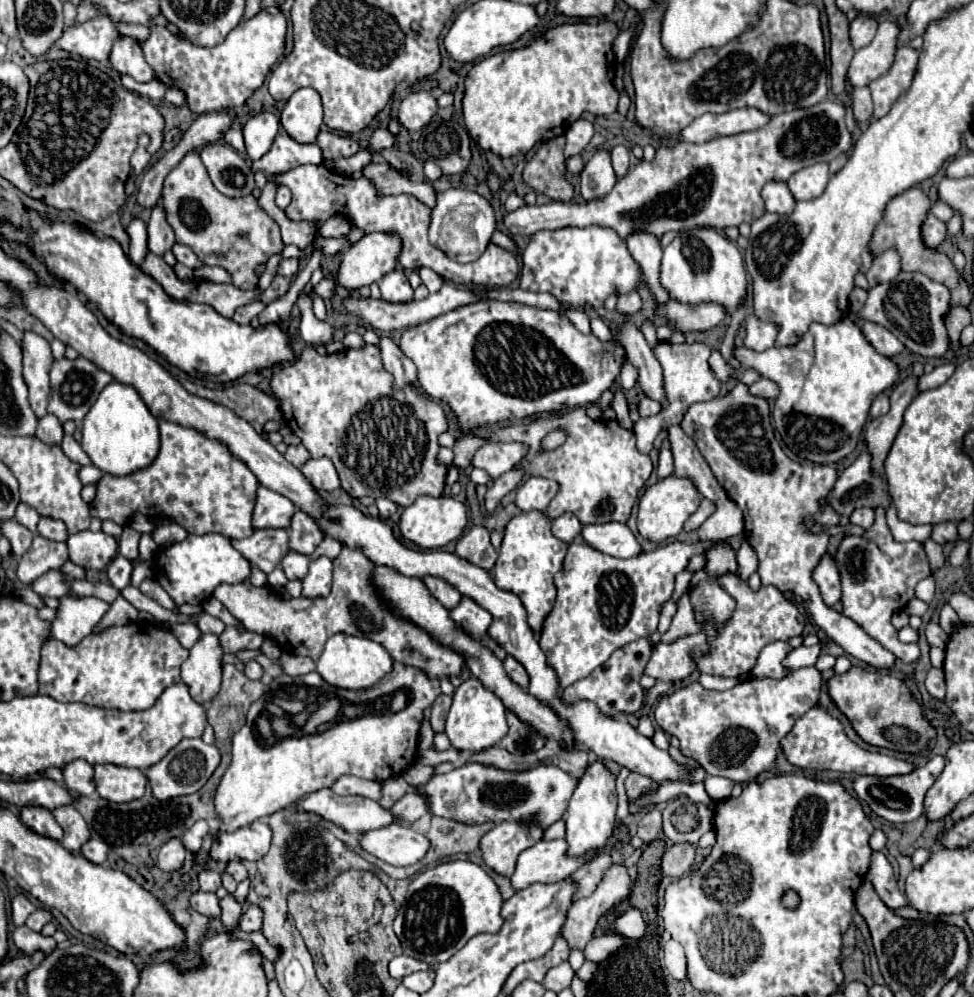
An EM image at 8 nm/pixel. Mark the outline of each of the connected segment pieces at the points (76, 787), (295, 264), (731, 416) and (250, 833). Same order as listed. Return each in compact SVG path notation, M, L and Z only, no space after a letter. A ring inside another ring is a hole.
M71 761L67 763L63 769L63 781L67 785L67 789L71 789L77 795L91 795L95 791L95 781L93 781L93 765L89 765L87 761Z
M283 259L279 265L279 275L291 277L297 273L297 269L299 269L299 259Z
M737 383L725 397L721 395L705 403L693 403L683 415L681 429L695 441L729 499L741 507L745 519L743 535L757 553L757 573L761 577L761 585L773 585L781 593L791 591L799 595L817 627L841 645L845 653L869 667L891 669L895 665L895 655L871 639L855 621L835 609L829 609L811 577L813 569L827 551L829 535L807 533L801 523L803 515L811 515L823 525L849 523L847 517L835 515L831 509L819 511L821 499L831 491L837 479L837 471L831 465L791 461L775 441L767 399L751 395L745 383Z
M263 819L253 821L247 827L239 827L231 833L221 833L213 839L209 857L217 863L229 861L255 861L261 859L271 845L271 829Z

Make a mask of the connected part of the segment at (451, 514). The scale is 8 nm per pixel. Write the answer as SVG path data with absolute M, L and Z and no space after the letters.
M419 497L413 505L405 507L399 521L401 537L407 541L413 541L421 549L439 549L445 547L449 541L455 541L461 537L463 529L467 525L467 507L459 503L453 497Z

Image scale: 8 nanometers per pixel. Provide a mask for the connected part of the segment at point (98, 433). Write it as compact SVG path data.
M111 381L83 419L81 447L93 465L111 475L129 475L145 469L159 453L159 427L135 387Z

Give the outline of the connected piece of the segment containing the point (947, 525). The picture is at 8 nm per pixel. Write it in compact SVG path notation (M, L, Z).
M943 521L943 523L937 523L933 525L933 535L931 539L939 545L945 545L945 543L953 543L957 539L957 525L953 521Z

